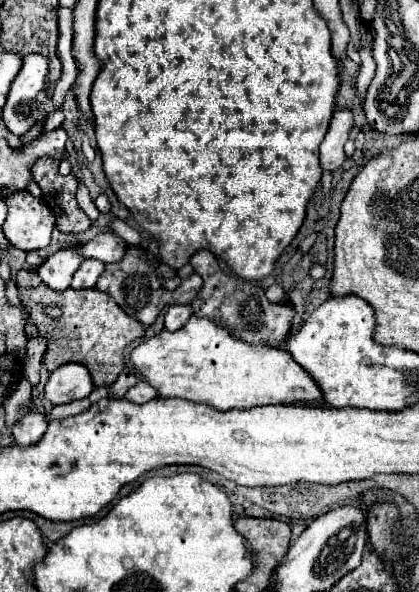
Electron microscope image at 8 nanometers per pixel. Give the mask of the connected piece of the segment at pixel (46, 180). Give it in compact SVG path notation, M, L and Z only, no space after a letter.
M38 159L34 165L34 181L44 193L42 199L48 203L48 207L54 209L56 227L64 233L82 233L92 225L92 221L76 203L78 181L74 173L66 177L60 175L58 165L60 163L52 159Z

